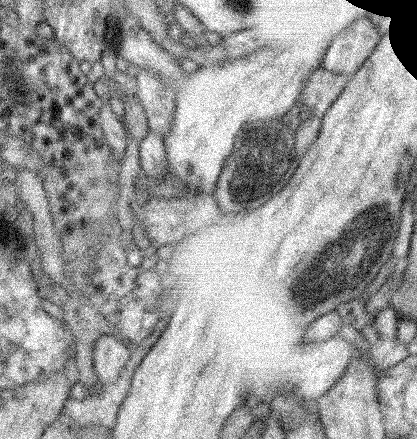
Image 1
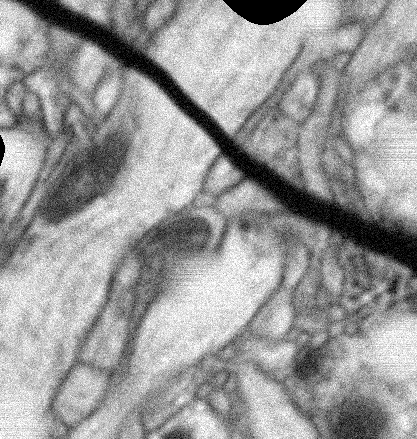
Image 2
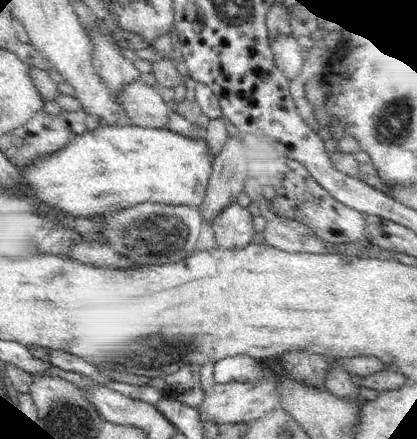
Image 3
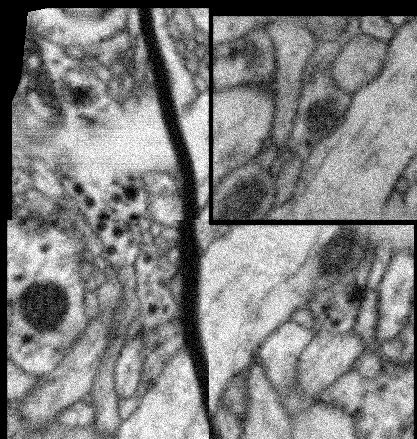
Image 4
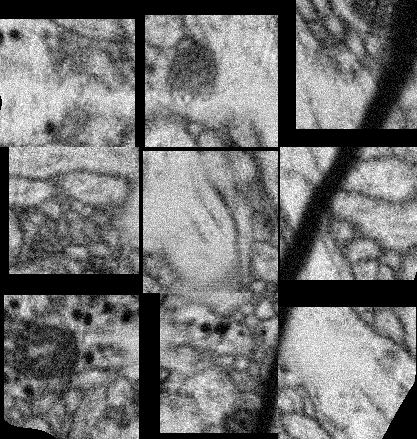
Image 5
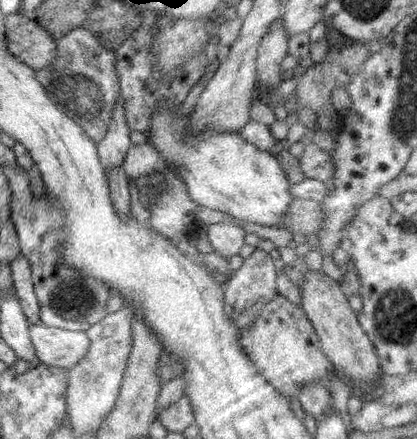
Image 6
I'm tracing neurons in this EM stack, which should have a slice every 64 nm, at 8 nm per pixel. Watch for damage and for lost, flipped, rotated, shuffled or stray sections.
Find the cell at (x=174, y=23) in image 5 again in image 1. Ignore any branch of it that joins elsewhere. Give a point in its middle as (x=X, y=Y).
(x=353, y=48)

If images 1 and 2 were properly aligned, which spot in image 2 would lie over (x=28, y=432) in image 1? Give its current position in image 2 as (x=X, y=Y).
(x=397, y=9)

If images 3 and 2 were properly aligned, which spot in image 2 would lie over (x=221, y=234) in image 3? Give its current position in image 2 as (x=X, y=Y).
(x=219, y=180)

